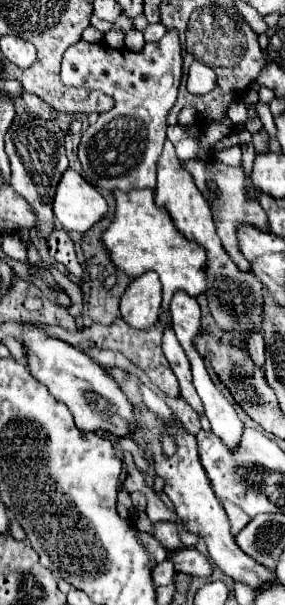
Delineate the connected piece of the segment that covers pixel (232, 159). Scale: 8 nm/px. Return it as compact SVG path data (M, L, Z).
M234 146L225 151L217 151L213 149L212 151L213 157L218 158L224 164L228 164L230 166L240 166L242 161L242 151L240 146Z

